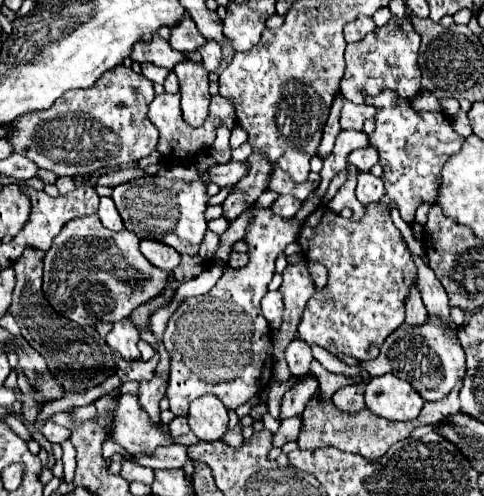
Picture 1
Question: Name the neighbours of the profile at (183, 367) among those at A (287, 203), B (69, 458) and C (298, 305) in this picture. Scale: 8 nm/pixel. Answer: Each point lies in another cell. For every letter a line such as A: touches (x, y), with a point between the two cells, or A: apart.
A: touches (276, 213)
B: apart
C: touches (272, 354)

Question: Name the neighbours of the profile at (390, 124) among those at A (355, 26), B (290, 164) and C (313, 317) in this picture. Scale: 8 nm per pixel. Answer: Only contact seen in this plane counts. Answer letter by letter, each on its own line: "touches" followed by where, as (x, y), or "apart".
A: apart
B: apart
C: touches (384, 206)

